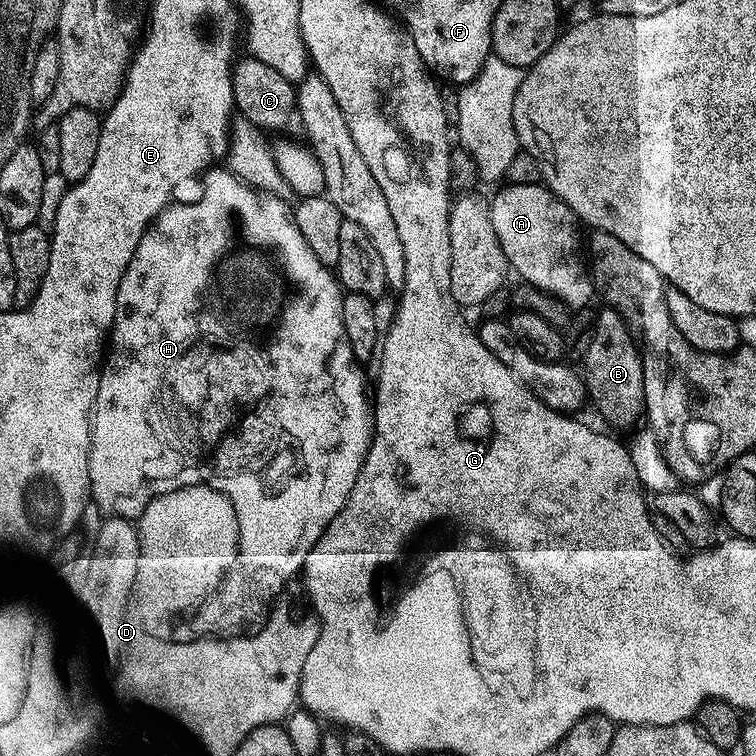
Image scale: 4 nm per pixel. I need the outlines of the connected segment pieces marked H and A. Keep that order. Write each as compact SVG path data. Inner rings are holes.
M215 168L204 173L199 196L191 202L173 203L148 225L122 276L110 347L102 361L100 385L92 407L90 496L95 503L123 512L126 506L140 508L140 503L149 500L152 492L164 492L164 488L176 488L176 484L188 484L188 480L216 480L220 488L228 488L236 496L240 528L244 528L248 548L264 548L268 552L268 564L280 568L280 572L299 573L306 554L314 550L326 526L346 506L346 498L350 498L350 490L358 482L374 427L370 396L364 393L364 376L356 369L358 361L350 350L350 342L346 342L346 330L342 326L344 292L333 269L318 262L318 254L306 246L306 238L302 238L302 230L298 230L289 205L287 208L279 195L265 195L263 204L259 191L248 187L229 170Z
M509 183L506 188L502 189L496 197L491 197L490 203L492 206L492 221L494 222L494 234L498 234L498 242L502 246L504 251L504 257L508 260L511 271L513 273L517 272L521 277L519 278L523 283L531 284L534 288L542 288L554 294L558 298L562 298L562 302L566 302L566 306L573 310L579 310L581 308L589 307L594 300L594 285L592 282L592 274L589 265L586 263L585 257L582 255L582 236L580 240L580 232L576 227L578 227L578 221L574 213L570 210L570 206L566 206L566 202L562 202L558 197L553 194L548 187L543 183L534 185L518 185Z

